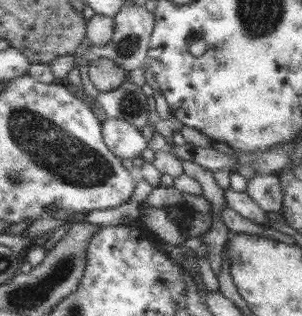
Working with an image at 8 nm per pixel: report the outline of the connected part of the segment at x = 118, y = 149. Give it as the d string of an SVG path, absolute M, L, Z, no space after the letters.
M105 119L101 125L101 136L107 149L119 160L139 157L147 148L140 131L121 119Z

